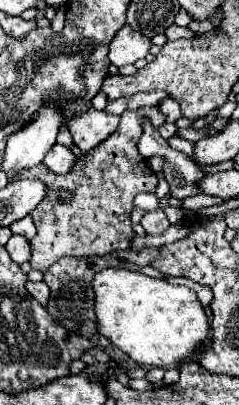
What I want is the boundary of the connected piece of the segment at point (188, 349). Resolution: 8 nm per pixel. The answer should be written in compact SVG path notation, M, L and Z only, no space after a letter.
M107 268L93 278L93 290L95 290L95 302L97 302L99 332L141 366L157 366L163 370L173 368L185 360L191 360L197 346L201 346L209 338L207 314L203 312L203 306L197 294L187 286L173 286L167 280L149 278L141 272Z

